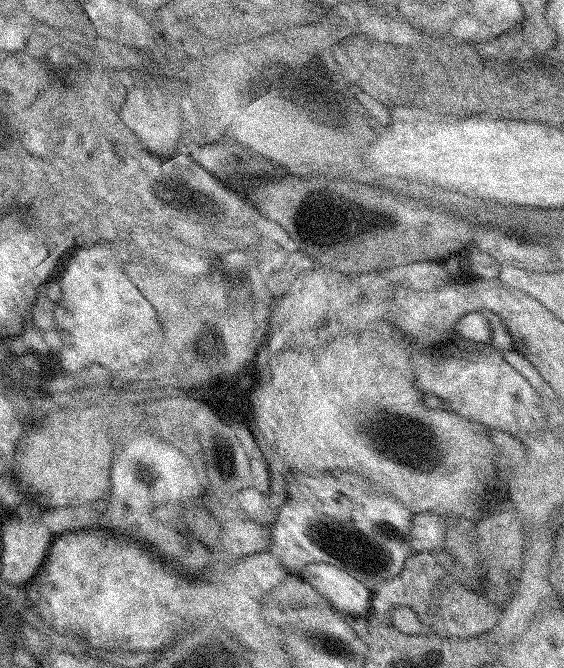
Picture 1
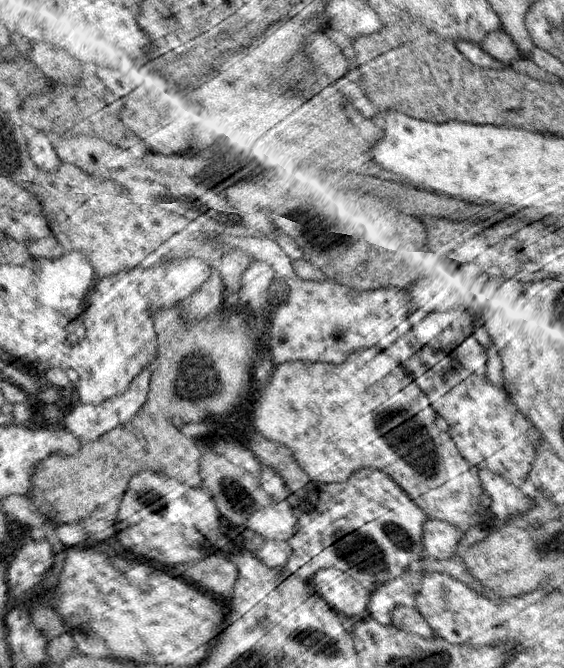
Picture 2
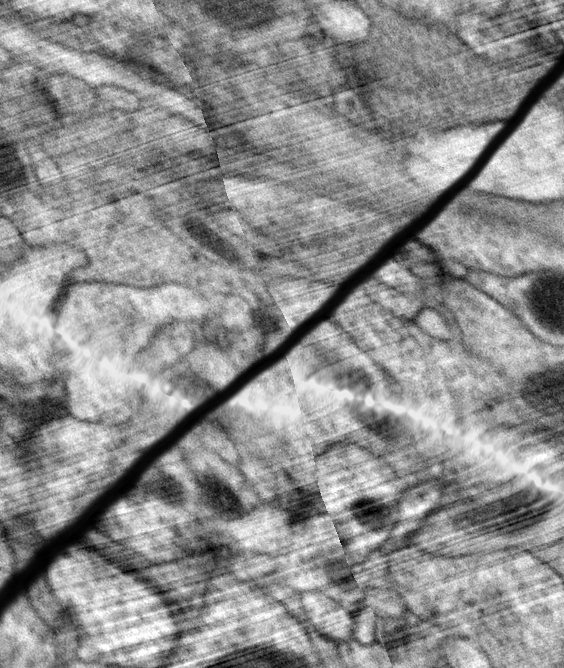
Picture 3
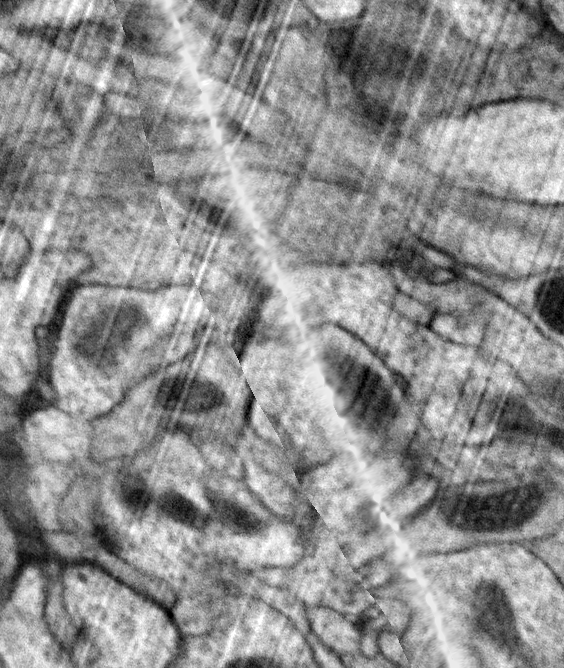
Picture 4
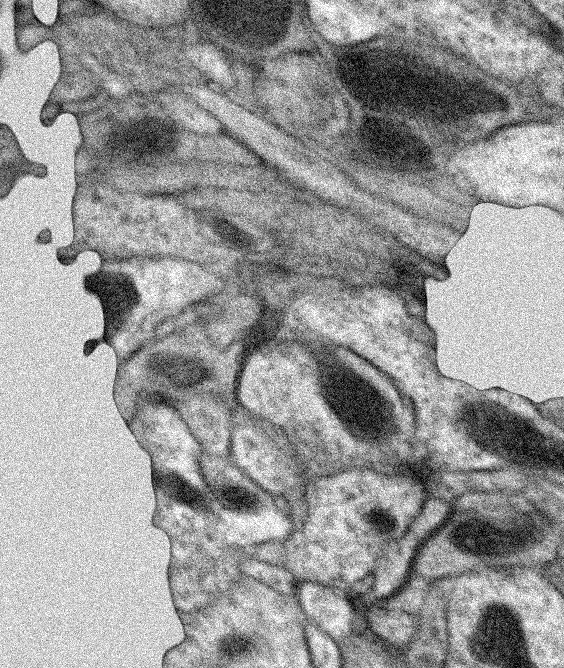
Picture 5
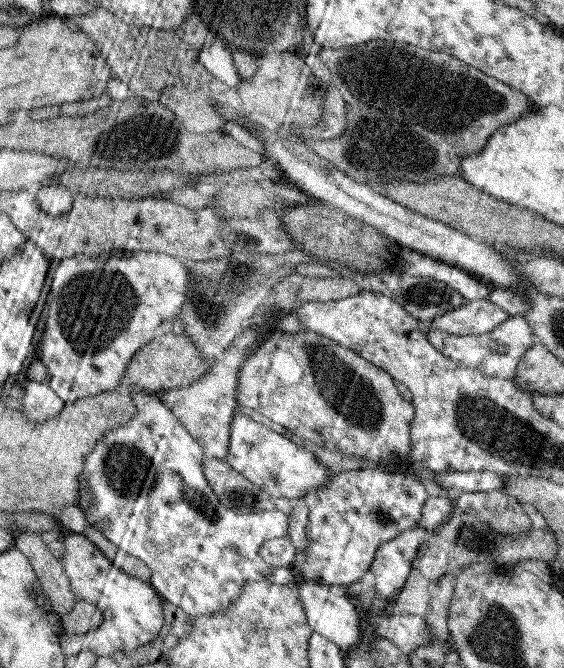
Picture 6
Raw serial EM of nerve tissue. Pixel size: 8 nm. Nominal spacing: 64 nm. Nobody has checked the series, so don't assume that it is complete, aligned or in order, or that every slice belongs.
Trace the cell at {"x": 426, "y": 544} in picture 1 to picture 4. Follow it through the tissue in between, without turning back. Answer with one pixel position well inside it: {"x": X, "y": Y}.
{"x": 409, "y": 503}

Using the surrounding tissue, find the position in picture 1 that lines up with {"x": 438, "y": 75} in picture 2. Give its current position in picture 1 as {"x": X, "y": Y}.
{"x": 456, "y": 75}

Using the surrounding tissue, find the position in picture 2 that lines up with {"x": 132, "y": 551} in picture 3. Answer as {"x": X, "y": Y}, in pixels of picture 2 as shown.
{"x": 157, "y": 554}

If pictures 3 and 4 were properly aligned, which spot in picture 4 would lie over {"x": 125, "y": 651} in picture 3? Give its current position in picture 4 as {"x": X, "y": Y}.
{"x": 133, "y": 667}

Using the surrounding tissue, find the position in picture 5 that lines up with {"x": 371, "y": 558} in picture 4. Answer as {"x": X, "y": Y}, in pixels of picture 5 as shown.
{"x": 375, "y": 569}

